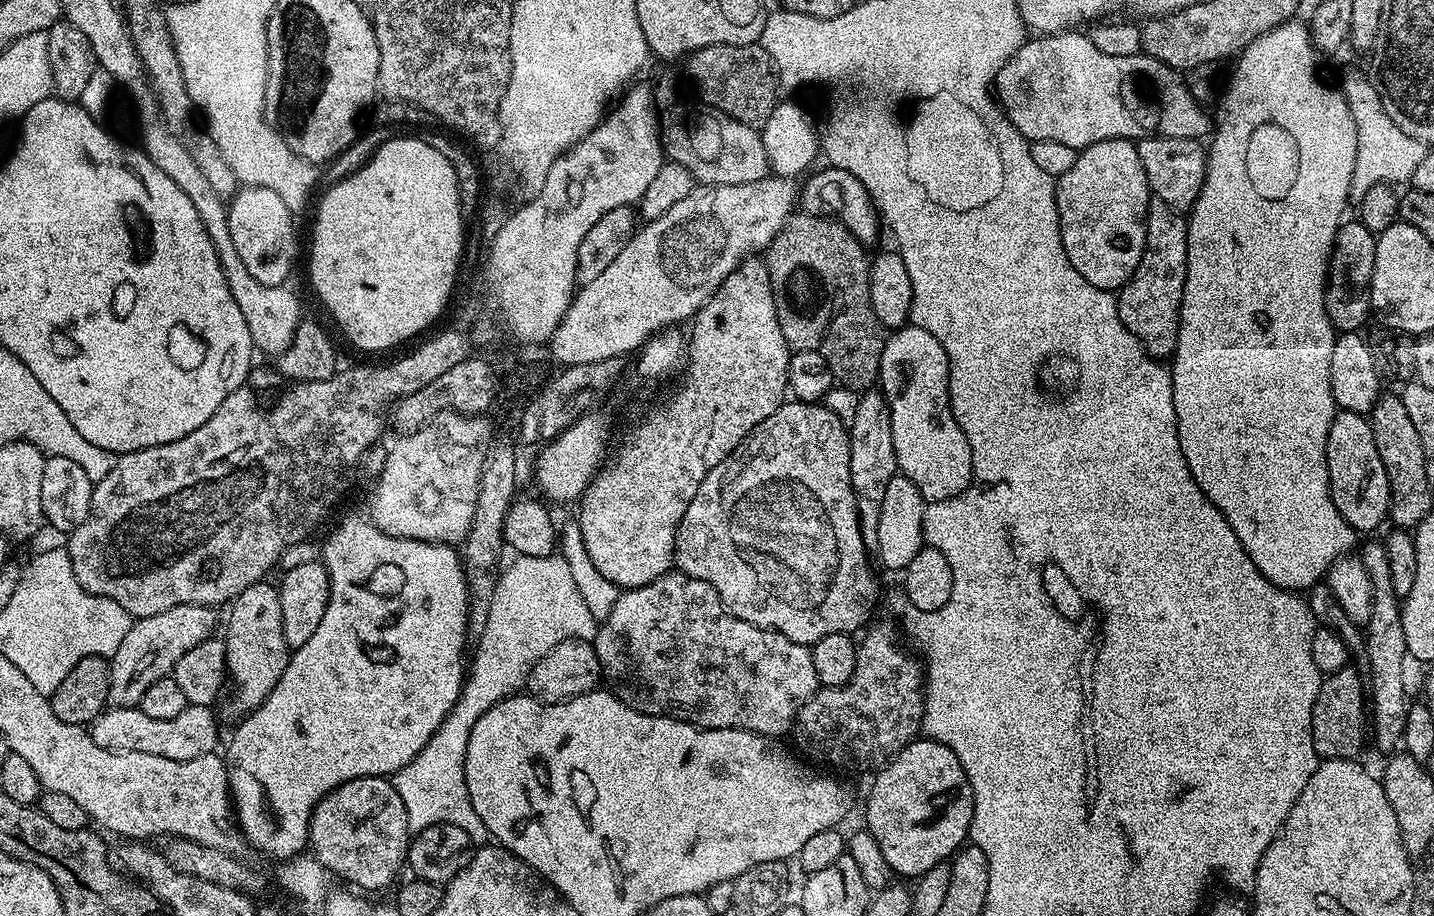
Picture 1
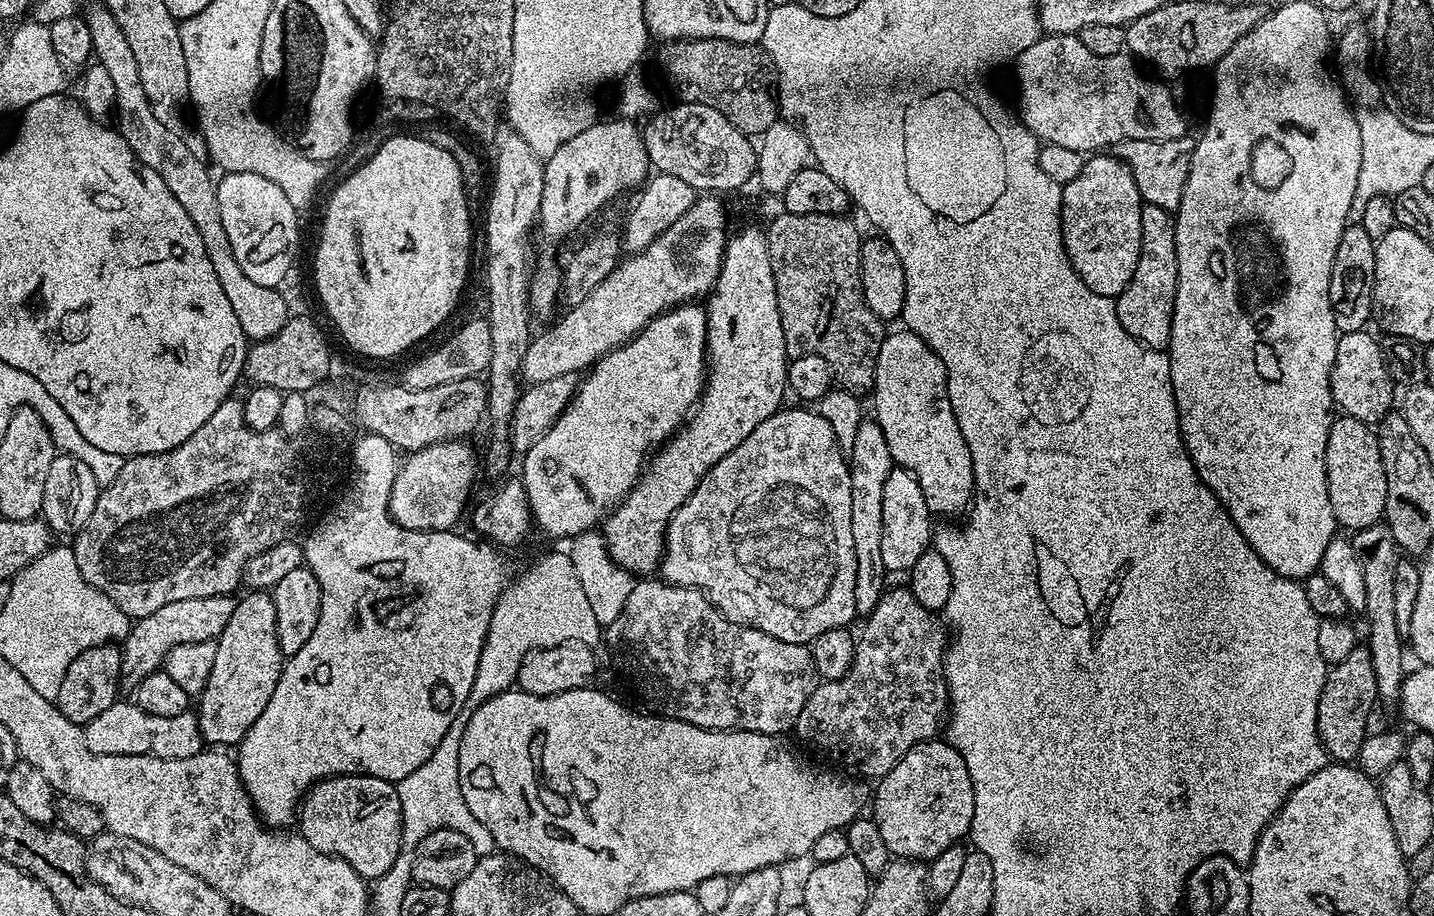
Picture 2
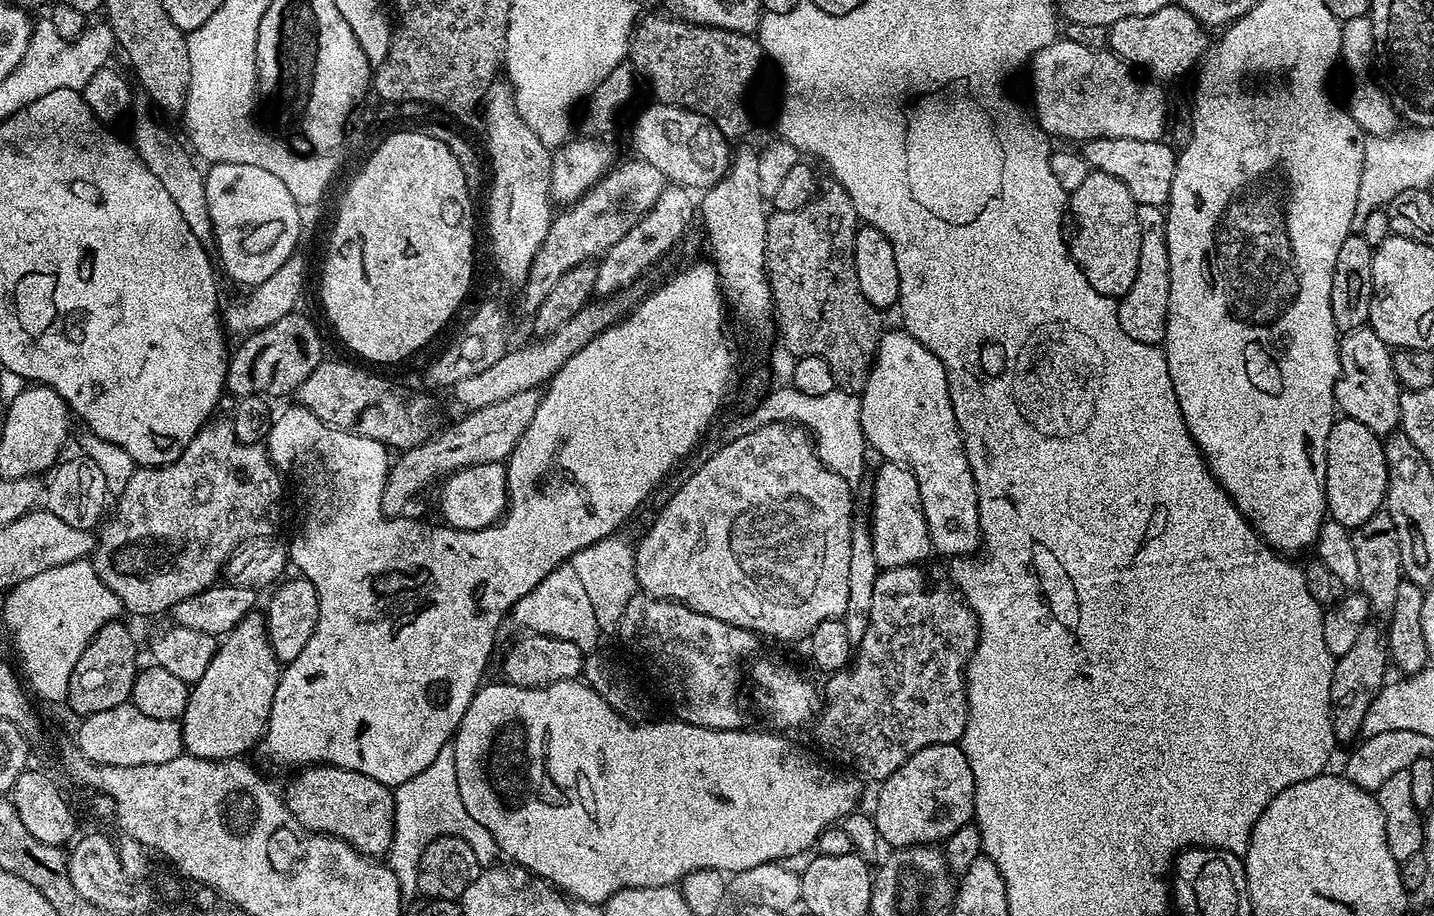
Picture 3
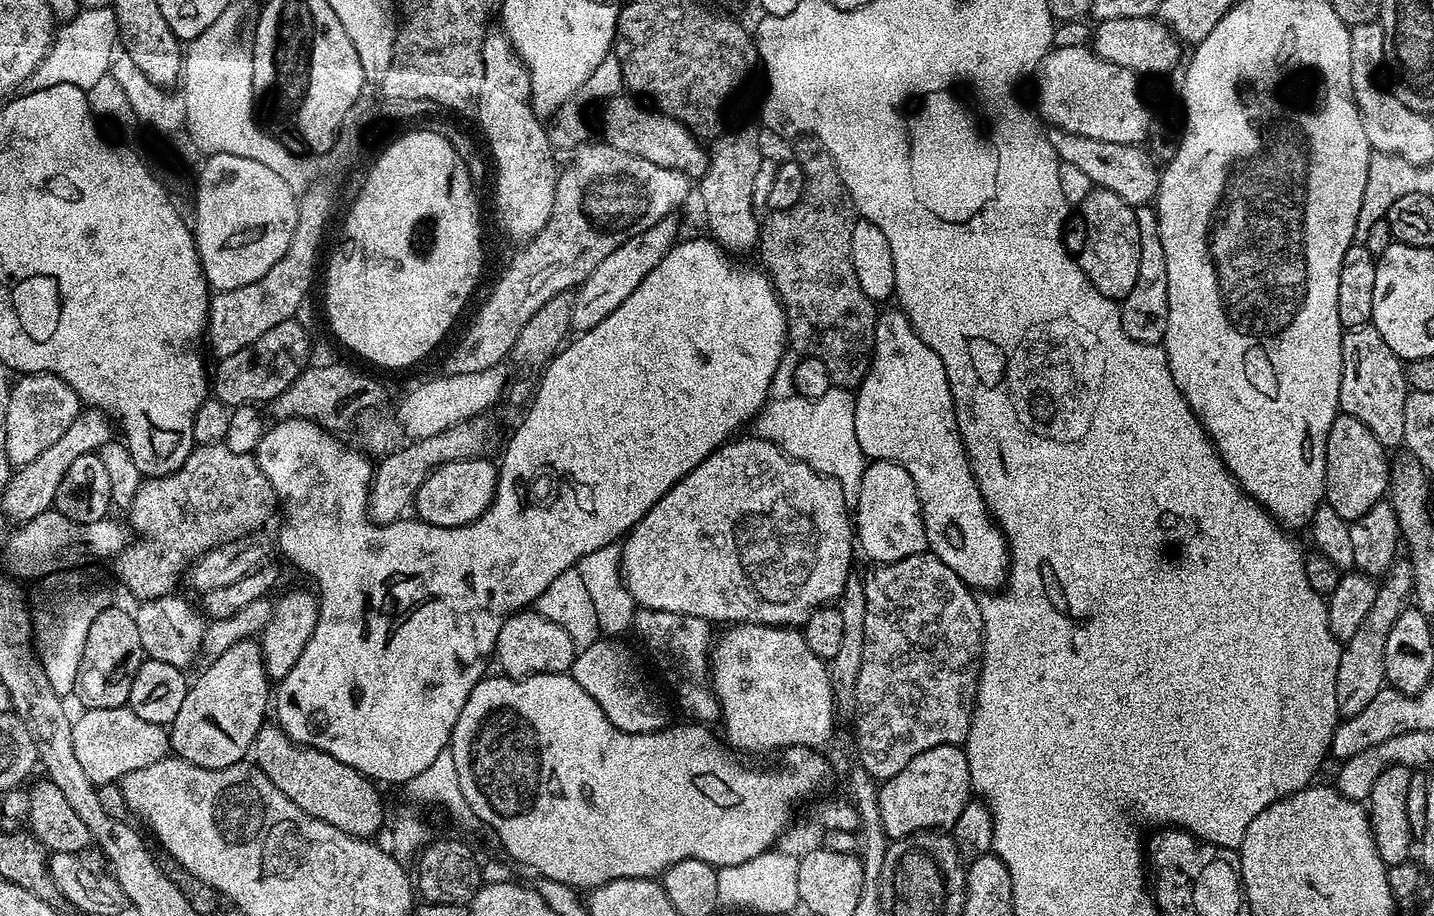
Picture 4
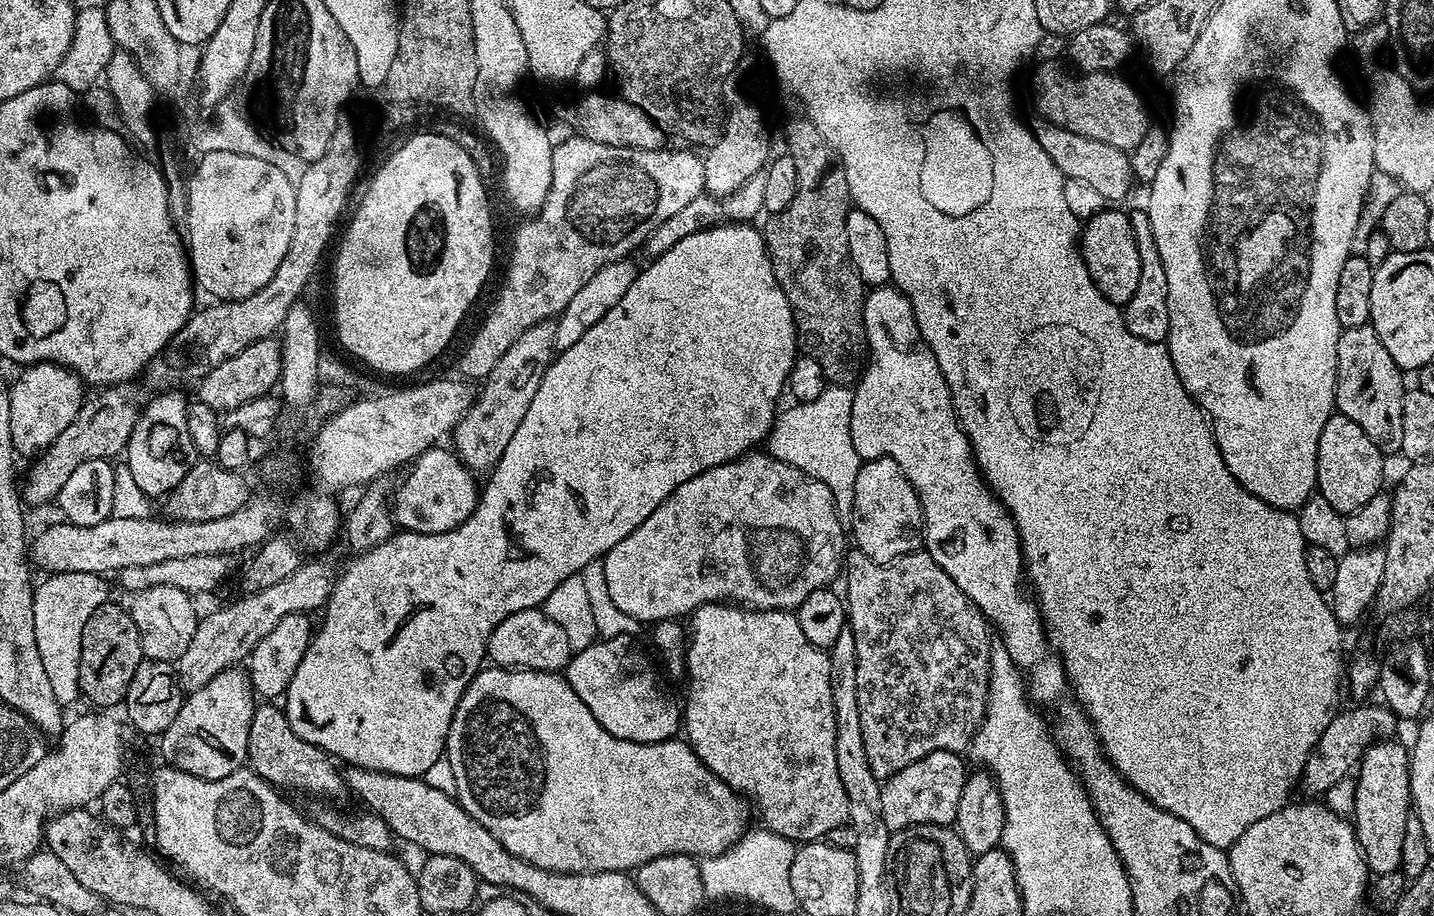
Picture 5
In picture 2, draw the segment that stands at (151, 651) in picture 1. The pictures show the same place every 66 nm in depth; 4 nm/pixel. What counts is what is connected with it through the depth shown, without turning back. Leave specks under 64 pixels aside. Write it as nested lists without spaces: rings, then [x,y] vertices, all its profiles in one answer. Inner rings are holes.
[[[211,596],[210,598],[185,598],[182,602],[169,602],[154,610],[154,614],[139,617],[129,627],[127,636],[122,641],[122,670],[120,679],[123,687],[135,690],[152,672],[161,671],[165,658],[174,650],[174,646],[182,646],[190,642],[206,642],[215,640],[226,630],[226,622],[234,615],[237,597]]]

